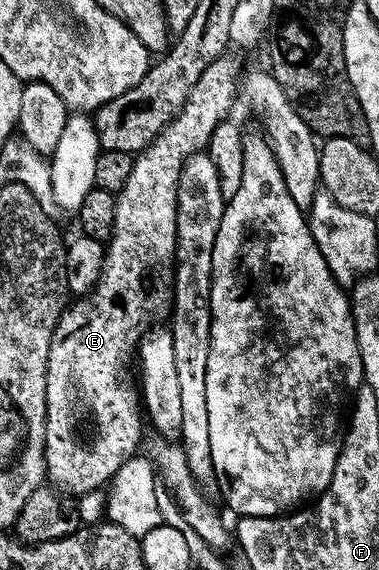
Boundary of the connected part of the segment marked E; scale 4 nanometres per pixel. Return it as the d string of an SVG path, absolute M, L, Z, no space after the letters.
M223 55L209 64L201 72L201 80L193 84L189 100L183 109L171 119L166 128L154 140L134 155L132 171L122 191L115 200L115 219L113 232L105 246L103 267L99 282L93 293L68 305L55 329L55 335L49 348L49 364L45 384L45 460L47 461L47 478L54 489L67 496L82 496L91 490L106 487L115 473L136 453L139 437L145 428L137 398L123 387L119 373L123 365L132 360L139 345L141 331L144 329L143 317L147 310L143 305L147 298L143 295L143 281L154 266L163 266L175 257L177 240L177 188L183 166L193 155L208 149L211 133L228 121L231 105L237 98L237 74L235 62L231 56Z

